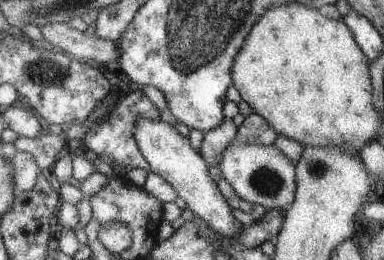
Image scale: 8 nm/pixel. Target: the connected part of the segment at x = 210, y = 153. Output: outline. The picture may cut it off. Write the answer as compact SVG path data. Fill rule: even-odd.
M227 118L217 129L204 134L200 153L212 169L218 171L225 152L237 141L239 127L232 118Z

